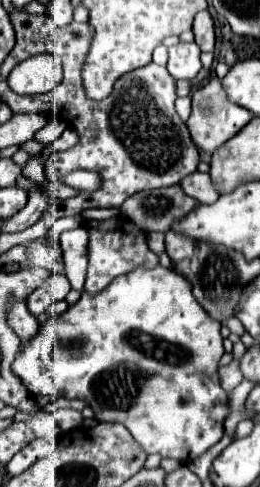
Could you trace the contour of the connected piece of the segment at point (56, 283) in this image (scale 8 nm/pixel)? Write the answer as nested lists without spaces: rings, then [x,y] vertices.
[[[52,274],[46,282],[46,289],[55,301],[61,301],[69,293],[71,286],[65,275]]]

